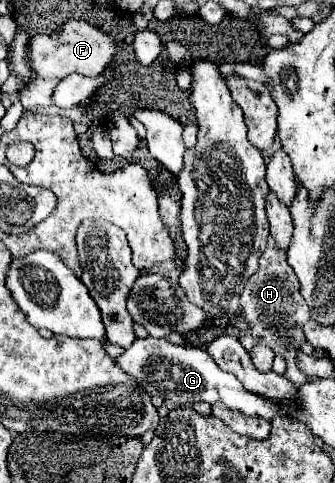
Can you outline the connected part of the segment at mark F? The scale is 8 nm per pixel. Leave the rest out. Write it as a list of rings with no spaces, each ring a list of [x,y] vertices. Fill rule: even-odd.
[[[70,19],[60,29],[56,29],[52,35],[34,35],[30,39],[28,47],[28,59],[30,67],[34,69],[34,75],[38,79],[64,79],[72,73],[80,73],[86,77],[100,75],[116,55],[116,41],[112,35],[100,31],[98,27],[92,27],[84,21]]]

